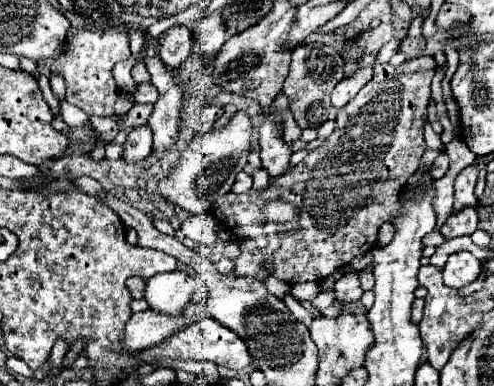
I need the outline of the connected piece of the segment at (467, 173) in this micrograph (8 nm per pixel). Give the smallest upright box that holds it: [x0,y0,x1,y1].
[454,161,478,211]

